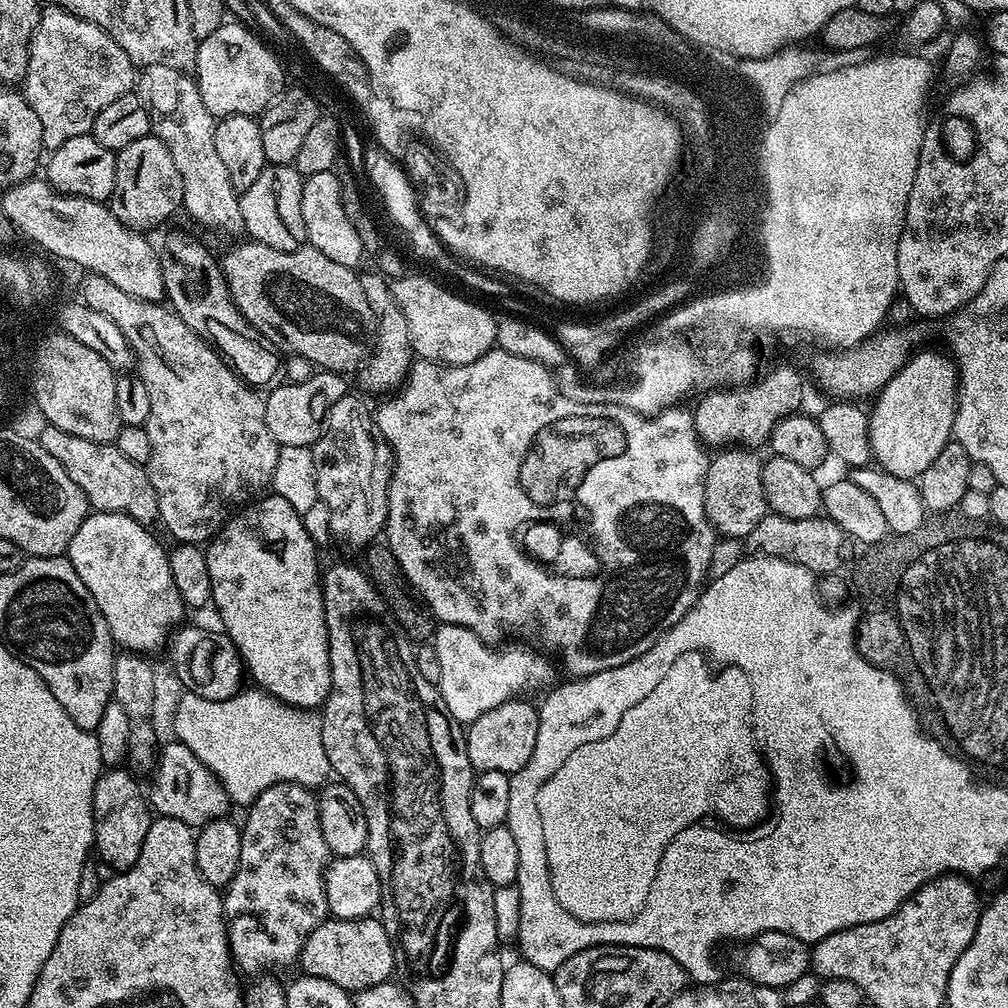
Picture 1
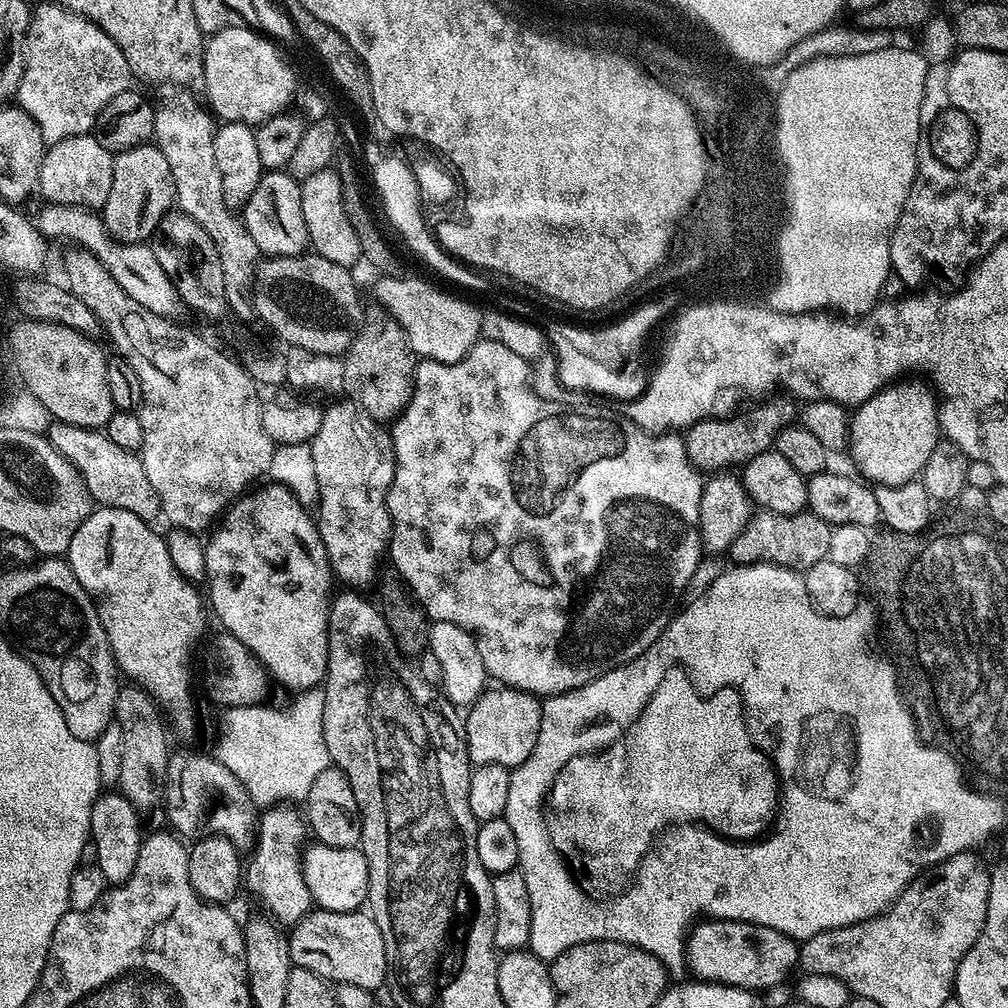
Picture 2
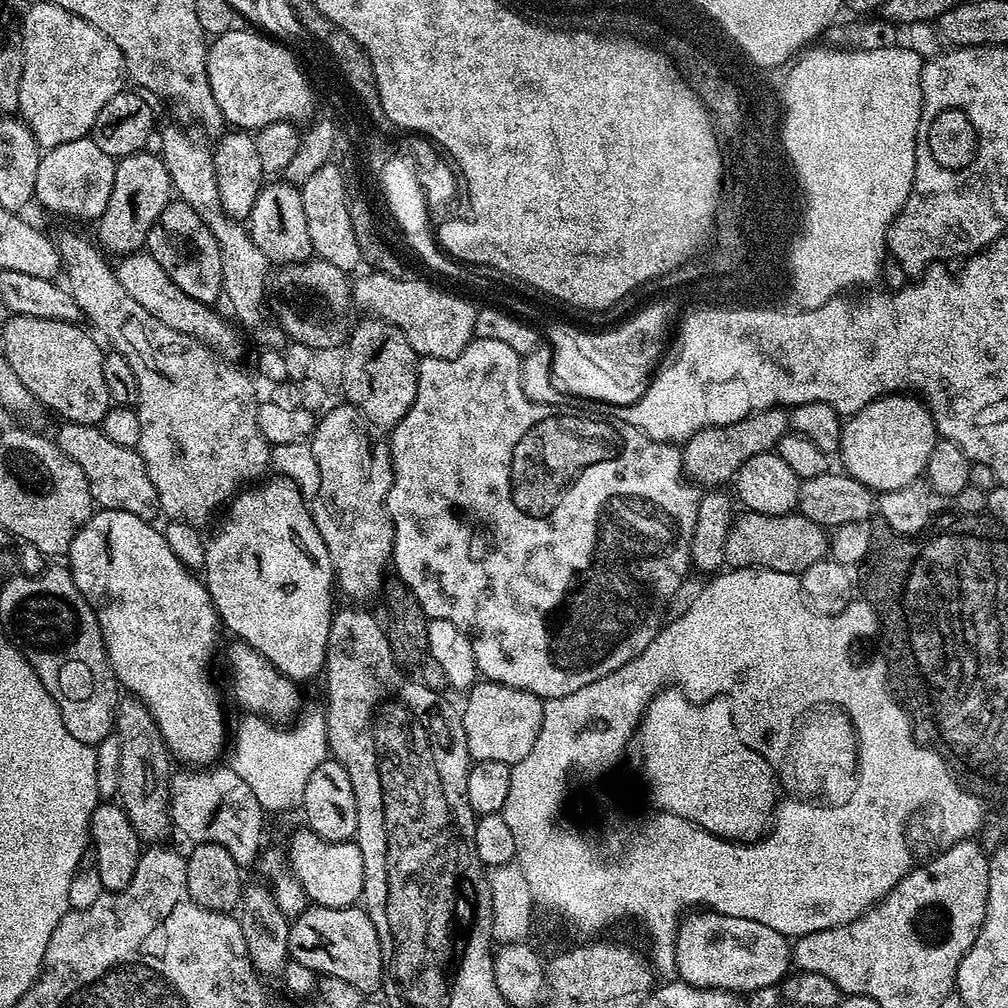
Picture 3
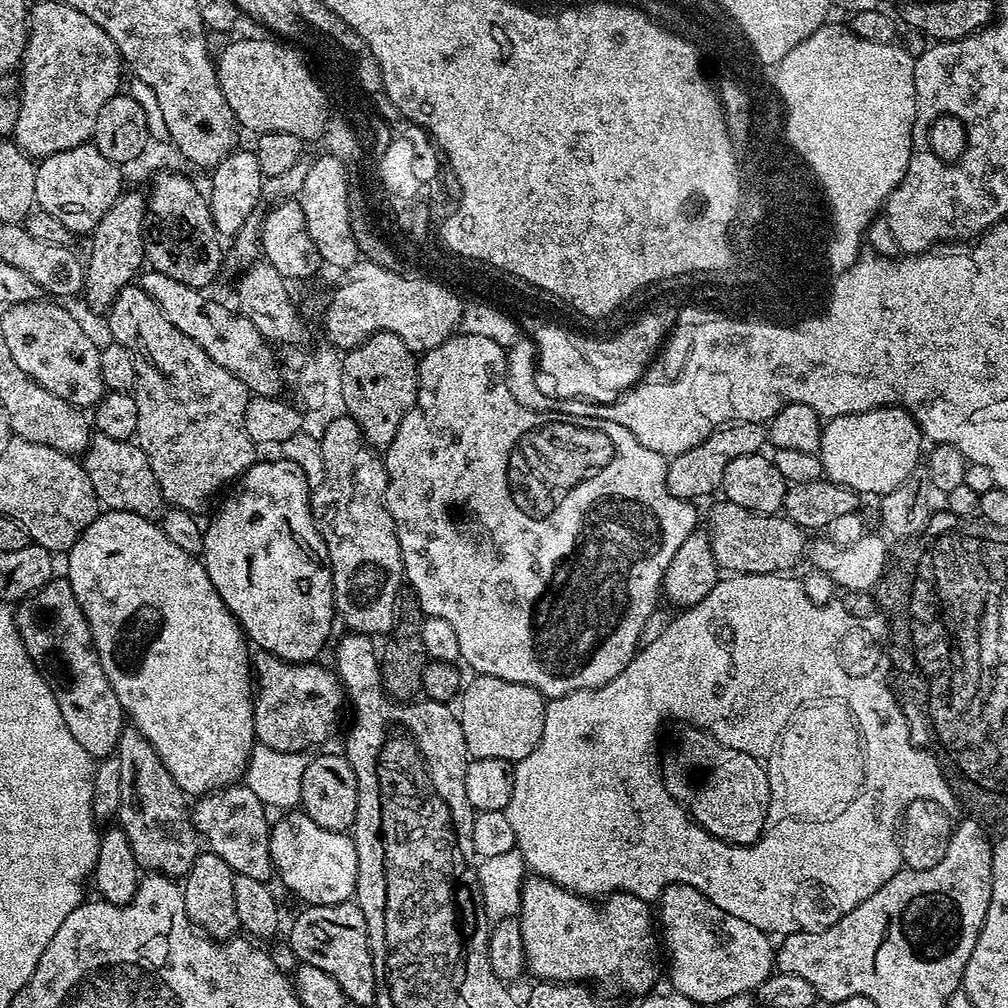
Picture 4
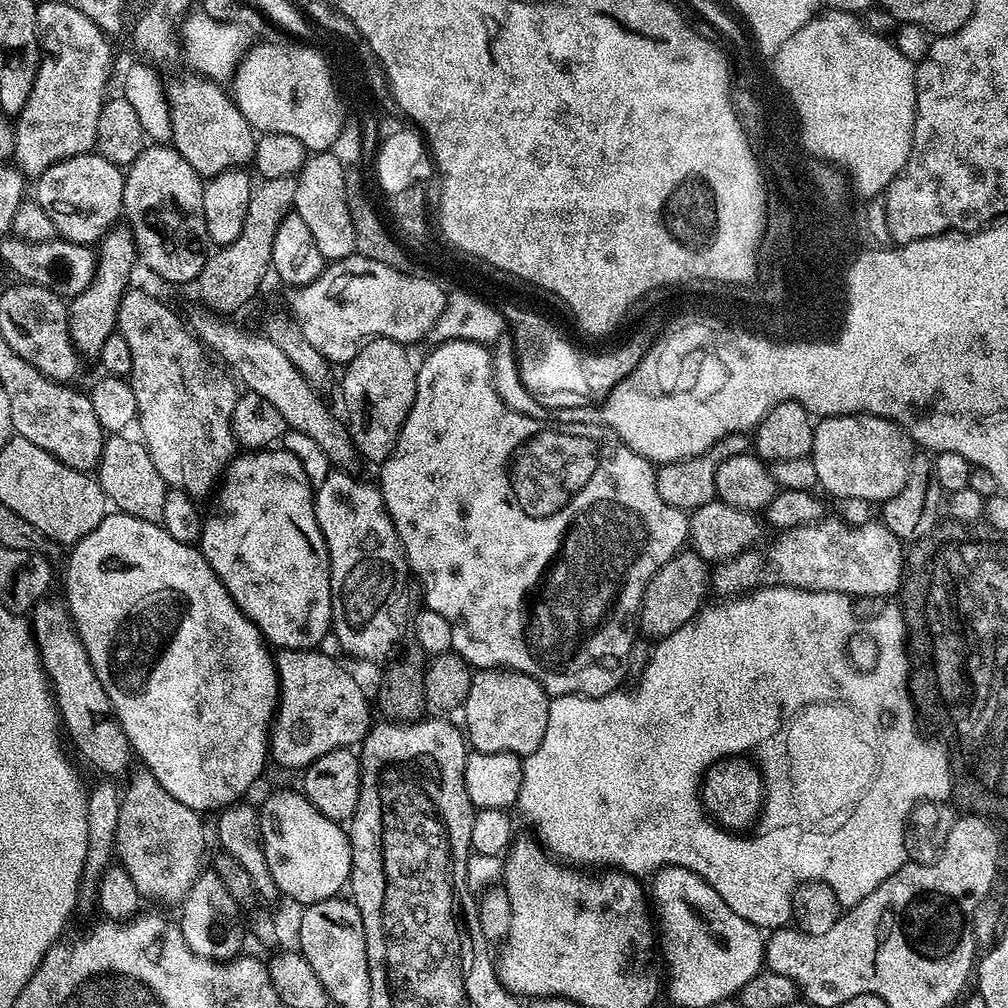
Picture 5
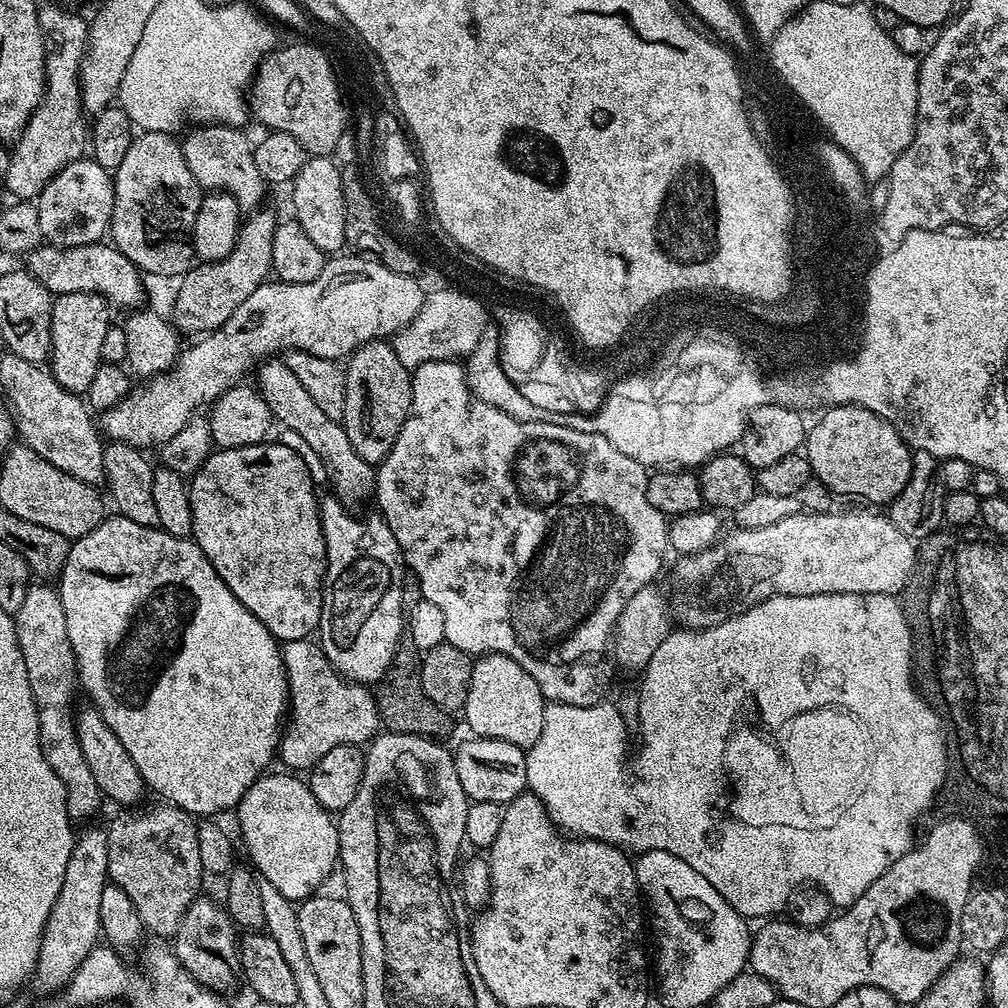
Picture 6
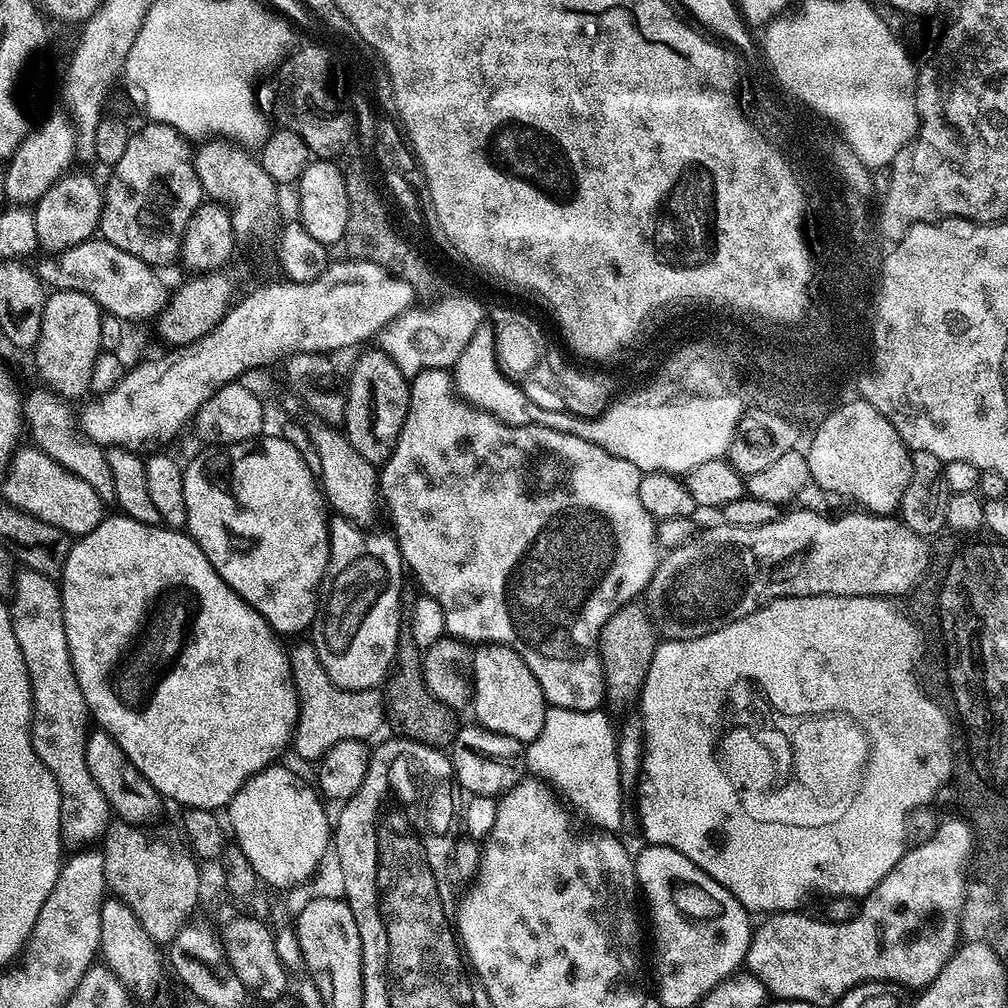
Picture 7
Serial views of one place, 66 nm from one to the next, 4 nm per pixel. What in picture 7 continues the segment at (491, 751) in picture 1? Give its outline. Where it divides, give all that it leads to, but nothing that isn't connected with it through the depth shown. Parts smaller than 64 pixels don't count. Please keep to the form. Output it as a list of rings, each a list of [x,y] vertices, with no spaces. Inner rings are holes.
[[[484,642],[472,653],[472,703],[471,711],[476,711],[475,723],[482,728],[489,728],[503,736],[514,738],[521,745],[531,744],[542,730],[542,722],[546,711],[546,701],[542,686],[538,686],[538,678],[526,666],[526,662],[516,651],[505,644]]]

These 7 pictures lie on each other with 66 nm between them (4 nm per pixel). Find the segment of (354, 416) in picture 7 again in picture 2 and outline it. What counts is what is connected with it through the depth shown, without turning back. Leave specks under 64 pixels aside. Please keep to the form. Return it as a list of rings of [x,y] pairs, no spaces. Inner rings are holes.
[[[372,302],[367,305],[366,323],[343,357],[343,362],[343,391],[367,416],[388,422],[404,411],[416,385],[418,357],[410,346],[406,330],[402,330],[402,326],[385,310],[383,304]]]

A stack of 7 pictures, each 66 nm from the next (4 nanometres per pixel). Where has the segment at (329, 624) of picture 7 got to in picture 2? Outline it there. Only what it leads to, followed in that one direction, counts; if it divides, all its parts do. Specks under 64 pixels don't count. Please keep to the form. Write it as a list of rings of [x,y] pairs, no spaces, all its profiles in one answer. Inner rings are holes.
[[[344,398],[341,404],[324,408],[322,426],[310,445],[320,491],[318,527],[335,579],[345,580],[348,586],[371,585],[378,572],[376,559],[385,555],[392,539],[388,488],[396,455],[389,429]]]

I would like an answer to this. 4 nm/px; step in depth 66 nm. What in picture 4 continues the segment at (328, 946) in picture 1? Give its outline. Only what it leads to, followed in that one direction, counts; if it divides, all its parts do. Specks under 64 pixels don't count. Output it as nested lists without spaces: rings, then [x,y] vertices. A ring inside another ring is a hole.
[[[354,902],[313,904],[301,907],[286,936],[300,964],[312,964],[338,982],[353,1004],[375,1005],[376,975],[368,945],[368,931],[362,910]]]

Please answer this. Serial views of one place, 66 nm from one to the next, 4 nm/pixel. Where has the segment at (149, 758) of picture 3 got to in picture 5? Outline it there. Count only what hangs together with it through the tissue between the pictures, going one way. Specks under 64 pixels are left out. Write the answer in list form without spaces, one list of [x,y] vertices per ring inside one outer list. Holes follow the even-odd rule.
[[[147,768],[137,769],[127,777],[128,785],[122,788],[114,856],[119,867],[130,874],[145,901],[161,900],[176,906],[188,897],[194,878],[202,871],[204,824],[200,820],[203,819],[201,813],[182,806],[178,798],[168,794]]]

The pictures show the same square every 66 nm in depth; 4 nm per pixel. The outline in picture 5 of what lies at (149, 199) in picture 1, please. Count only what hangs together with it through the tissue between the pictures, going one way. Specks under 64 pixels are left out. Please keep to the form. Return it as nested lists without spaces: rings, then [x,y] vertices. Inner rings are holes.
[[[116,226],[105,234],[98,244],[99,252],[96,257],[96,273],[92,284],[82,290],[82,294],[71,297],[68,304],[68,329],[76,351],[81,357],[99,357],[106,338],[117,331],[116,319],[120,309],[120,299],[129,291],[128,279],[132,276],[132,263],[137,263],[136,243],[127,227]]]

